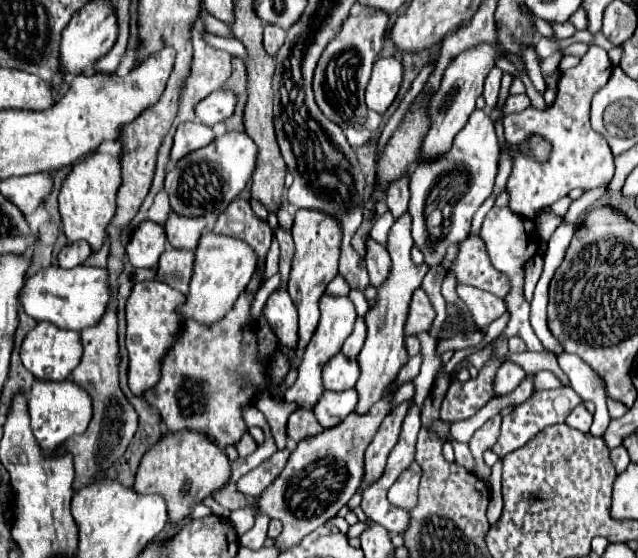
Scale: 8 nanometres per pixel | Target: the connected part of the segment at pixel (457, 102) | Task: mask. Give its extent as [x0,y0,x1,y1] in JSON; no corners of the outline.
[418,45,502,161]

